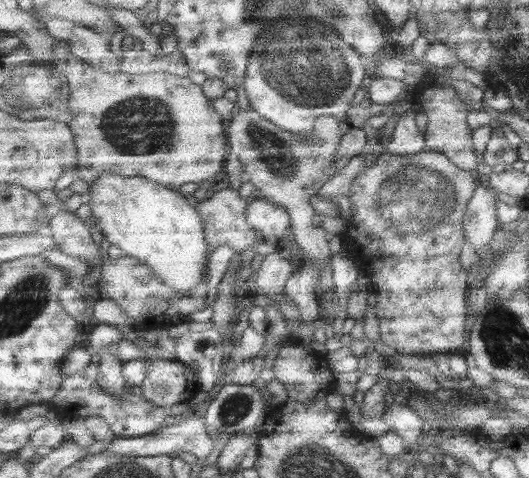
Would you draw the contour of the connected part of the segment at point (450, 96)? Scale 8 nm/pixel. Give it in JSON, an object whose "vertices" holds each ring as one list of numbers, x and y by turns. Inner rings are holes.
{"vertices":[[457,63,457,65,447,67,447,69,435,69,433,75,427,73,425,85,429,85,429,91,421,93,421,97,423,97,423,101,421,101,423,103,423,111,429,117,429,127,427,127,427,133,425,133,427,151,445,153,457,167,461,167,467,173,475,173,475,167,479,163,477,163,477,157,475,157,475,151,473,151,473,145,471,145,471,131,467,127,469,107,461,101,459,93,453,87,447,85,447,81,455,81,455,79,469,81,471,85,475,85,475,87,479,87,483,91,487,89,485,75,483,73,475,73,473,69,465,67,463,63]]}

